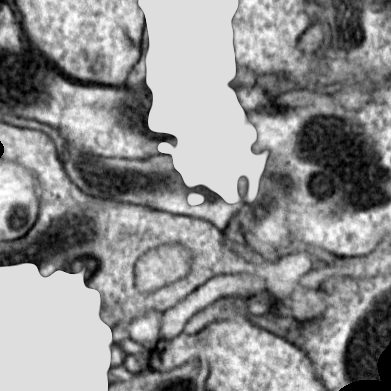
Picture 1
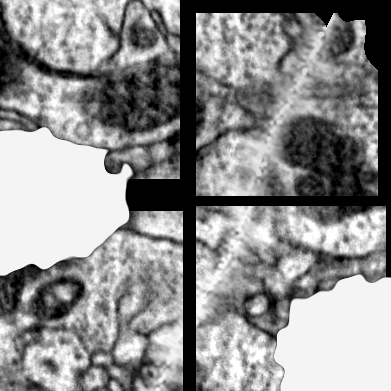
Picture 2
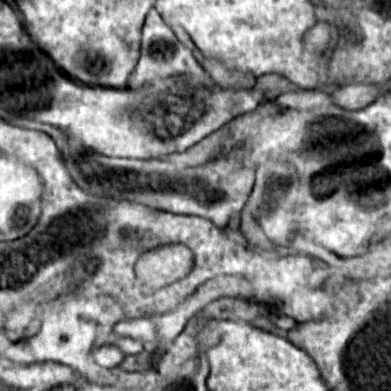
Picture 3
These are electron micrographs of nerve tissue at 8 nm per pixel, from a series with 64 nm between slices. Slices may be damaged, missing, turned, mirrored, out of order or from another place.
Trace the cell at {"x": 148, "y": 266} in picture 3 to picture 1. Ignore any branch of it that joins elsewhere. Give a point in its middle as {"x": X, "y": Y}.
{"x": 163, "y": 265}

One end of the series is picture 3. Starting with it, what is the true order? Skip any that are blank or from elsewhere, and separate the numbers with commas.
3, 1, 2

